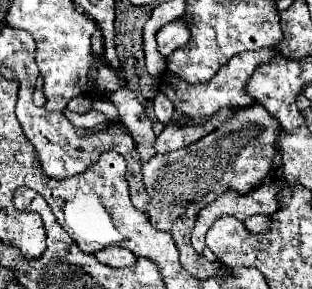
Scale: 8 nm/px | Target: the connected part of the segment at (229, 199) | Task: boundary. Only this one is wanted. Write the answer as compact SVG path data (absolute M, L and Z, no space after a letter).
M263 184L259 188L253 188L247 194L237 194L235 190L227 190L223 196L219 196L215 202L211 202L207 208L201 210L197 216L191 244L197 254L205 248L205 232L211 228L211 224L217 218L233 216L240 221L253 215L271 216L279 210L279 188L275 184Z

